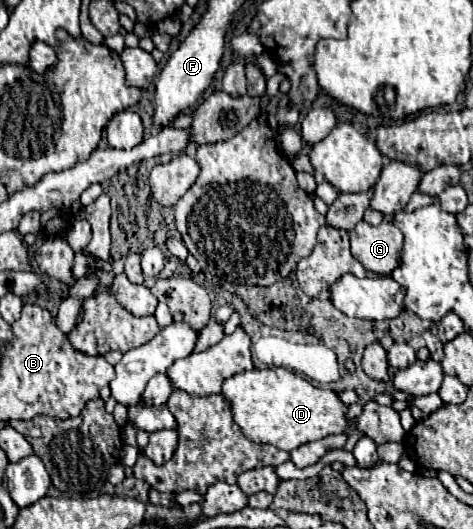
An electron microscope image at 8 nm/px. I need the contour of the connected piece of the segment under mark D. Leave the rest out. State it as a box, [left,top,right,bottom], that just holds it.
[222,368,348,452]

